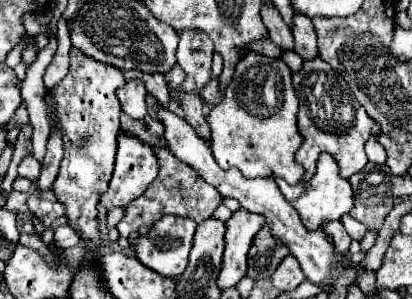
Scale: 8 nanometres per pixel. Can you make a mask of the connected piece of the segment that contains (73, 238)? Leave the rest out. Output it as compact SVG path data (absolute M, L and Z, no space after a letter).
M59 226L59 228L55 228L55 232L53 232L53 240L55 240L55 244L61 246L61 248L73 248L73 246L79 244L81 238L77 238L77 232L75 232L71 226Z

